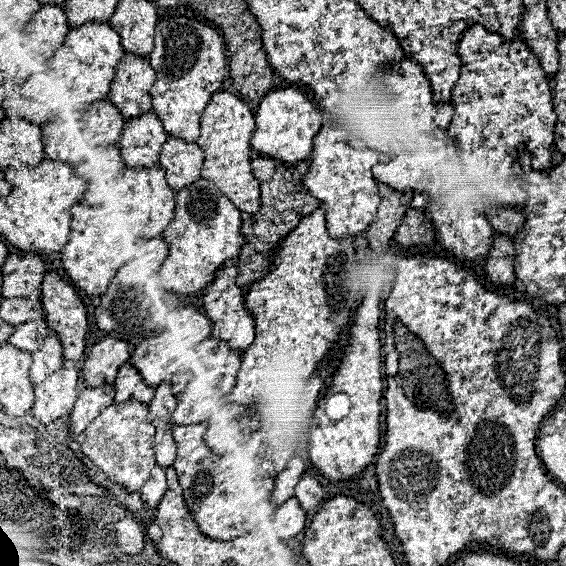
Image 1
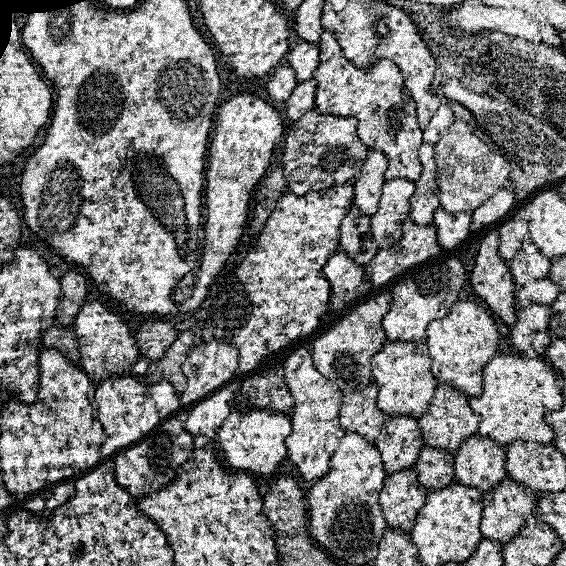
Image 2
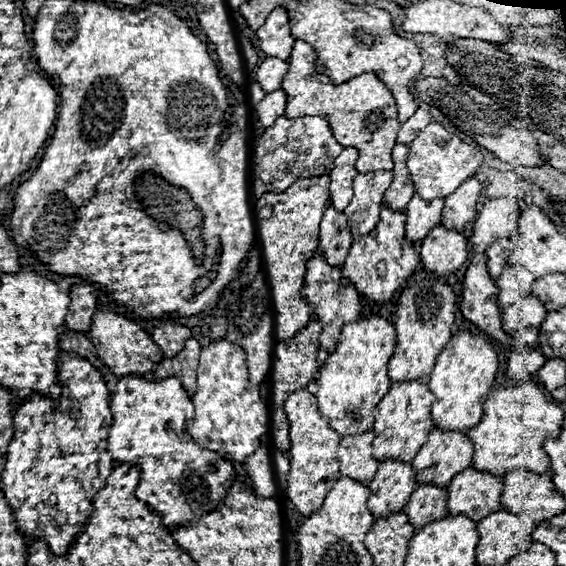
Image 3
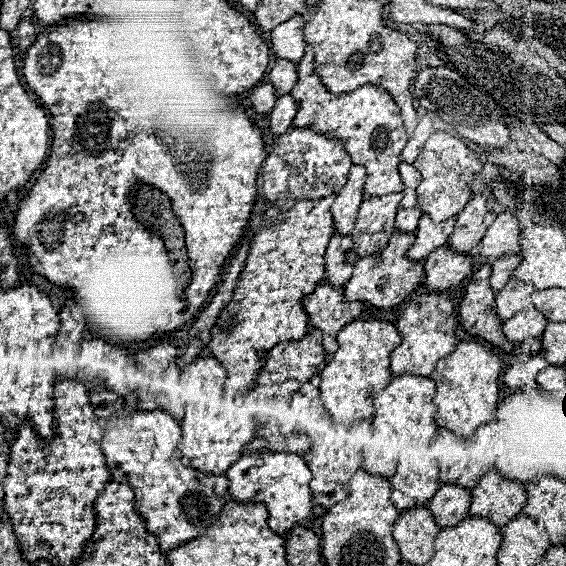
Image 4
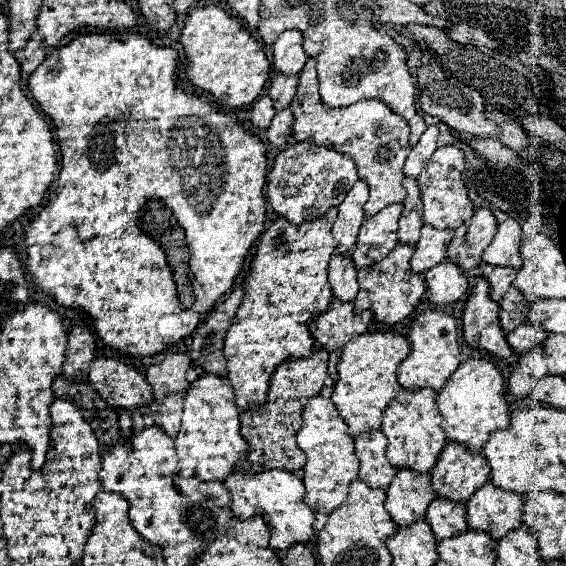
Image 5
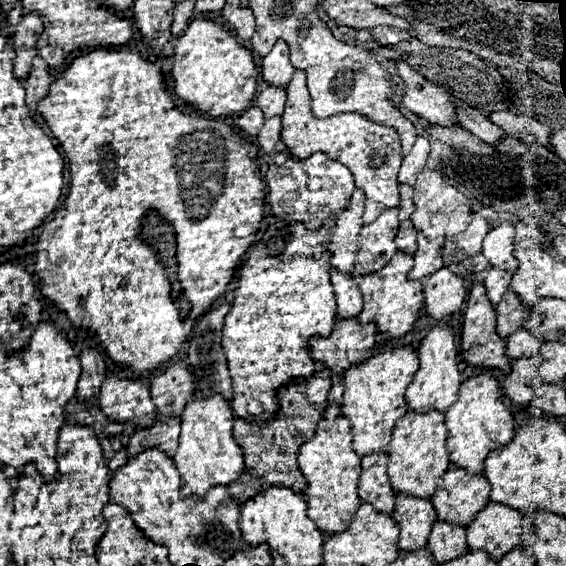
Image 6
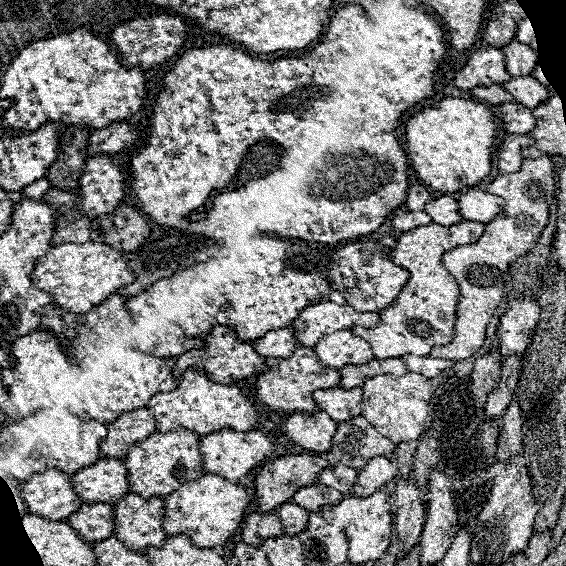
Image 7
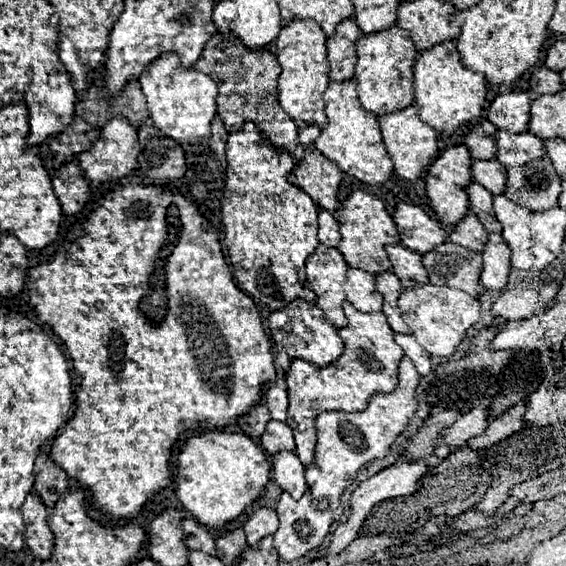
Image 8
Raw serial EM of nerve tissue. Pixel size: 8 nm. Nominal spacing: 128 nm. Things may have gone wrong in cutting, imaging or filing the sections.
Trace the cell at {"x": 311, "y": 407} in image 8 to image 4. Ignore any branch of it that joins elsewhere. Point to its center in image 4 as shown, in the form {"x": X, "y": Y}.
{"x": 368, "y": 123}

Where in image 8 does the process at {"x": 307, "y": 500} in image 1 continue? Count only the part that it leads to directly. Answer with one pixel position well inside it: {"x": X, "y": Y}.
{"x": 254, "y": 421}

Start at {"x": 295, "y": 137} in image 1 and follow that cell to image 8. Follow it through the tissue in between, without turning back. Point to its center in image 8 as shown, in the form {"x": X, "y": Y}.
{"x": 254, "y": 14}

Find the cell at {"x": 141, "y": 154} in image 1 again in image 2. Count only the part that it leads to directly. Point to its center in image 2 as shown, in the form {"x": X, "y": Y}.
{"x": 399, "y": 444}

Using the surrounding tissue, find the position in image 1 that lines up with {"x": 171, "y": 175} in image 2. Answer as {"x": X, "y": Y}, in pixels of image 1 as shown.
{"x": 410, "y": 378}

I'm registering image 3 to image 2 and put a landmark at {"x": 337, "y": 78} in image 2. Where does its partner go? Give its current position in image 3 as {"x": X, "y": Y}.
{"x": 313, "y": 75}

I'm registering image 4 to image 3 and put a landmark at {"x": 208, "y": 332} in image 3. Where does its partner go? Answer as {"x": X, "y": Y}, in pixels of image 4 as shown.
{"x": 184, "y": 338}

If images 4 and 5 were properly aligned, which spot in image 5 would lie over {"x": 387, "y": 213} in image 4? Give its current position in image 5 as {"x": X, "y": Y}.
{"x": 394, "y": 214}

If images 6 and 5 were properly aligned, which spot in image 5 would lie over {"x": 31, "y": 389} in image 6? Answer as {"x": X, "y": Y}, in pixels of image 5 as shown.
{"x": 21, "y": 384}

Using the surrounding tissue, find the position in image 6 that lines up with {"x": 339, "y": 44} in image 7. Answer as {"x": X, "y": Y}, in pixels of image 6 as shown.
{"x": 73, "y": 145}

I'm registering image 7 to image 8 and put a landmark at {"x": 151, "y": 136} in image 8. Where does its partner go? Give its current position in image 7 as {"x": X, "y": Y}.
{"x": 86, "y": 238}

